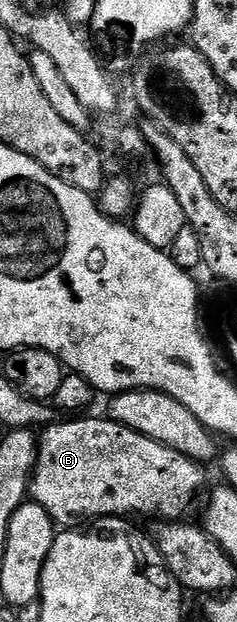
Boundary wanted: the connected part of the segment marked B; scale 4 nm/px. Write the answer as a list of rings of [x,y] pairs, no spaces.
[[[82,417],[77,420],[78,427],[62,427],[63,425],[51,425],[45,430],[41,432],[40,438],[38,439],[38,459],[35,461],[35,467],[33,469],[33,474],[30,476],[30,484],[29,484],[29,498],[33,500],[35,503],[39,503],[43,507],[43,509],[49,513],[50,516],[55,521],[55,524],[58,525],[66,525],[69,523],[66,523],[69,521],[69,519],[78,519],[81,517],[81,515],[155,515],[155,520],[158,521],[182,521],[187,518],[186,515],[190,511],[190,506],[194,503],[194,498],[197,497],[198,494],[202,491],[202,486],[206,483],[206,475],[204,472],[203,464],[197,463],[194,459],[189,459],[188,457],[184,457],[184,453],[176,453],[176,449],[168,449],[164,445],[160,445],[156,441],[152,441],[148,437],[144,437],[140,433],[136,433],[131,429],[131,427],[125,427],[122,423],[116,423],[113,419],[109,417],[103,417],[103,419],[86,419],[90,417]]]

